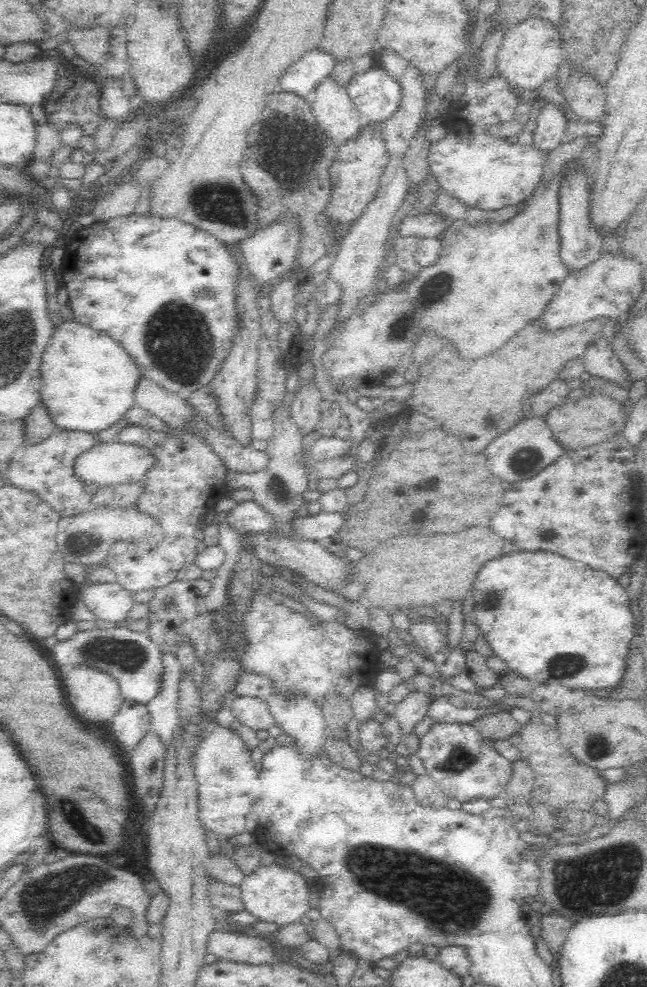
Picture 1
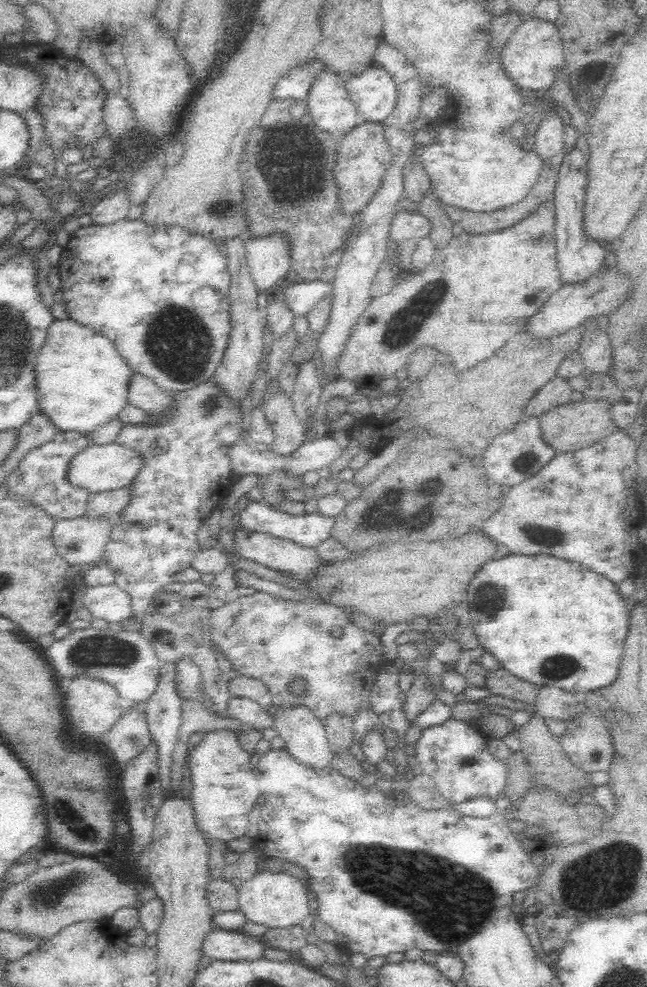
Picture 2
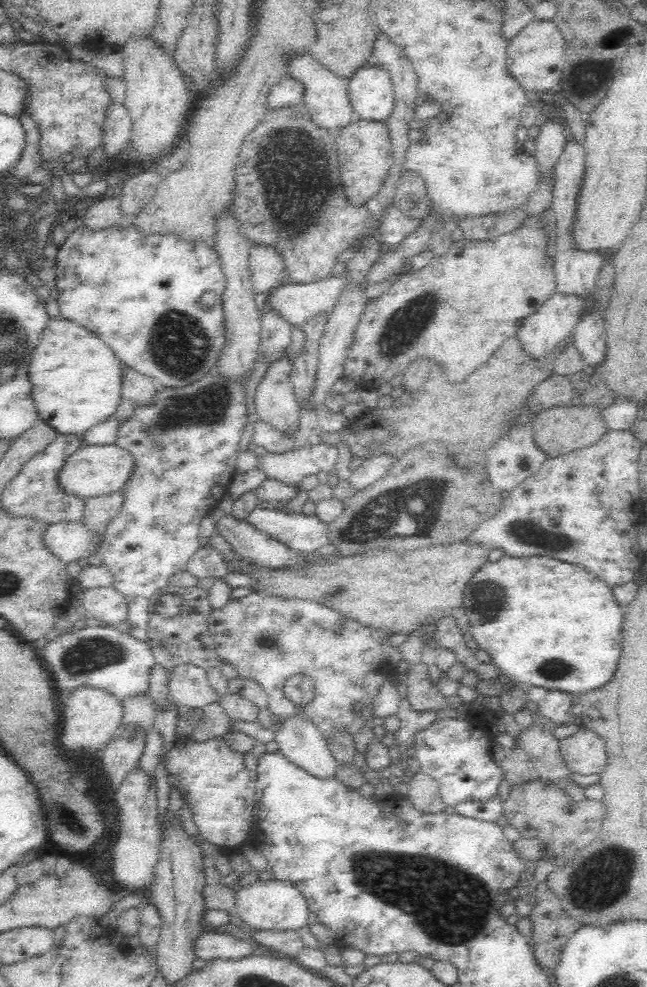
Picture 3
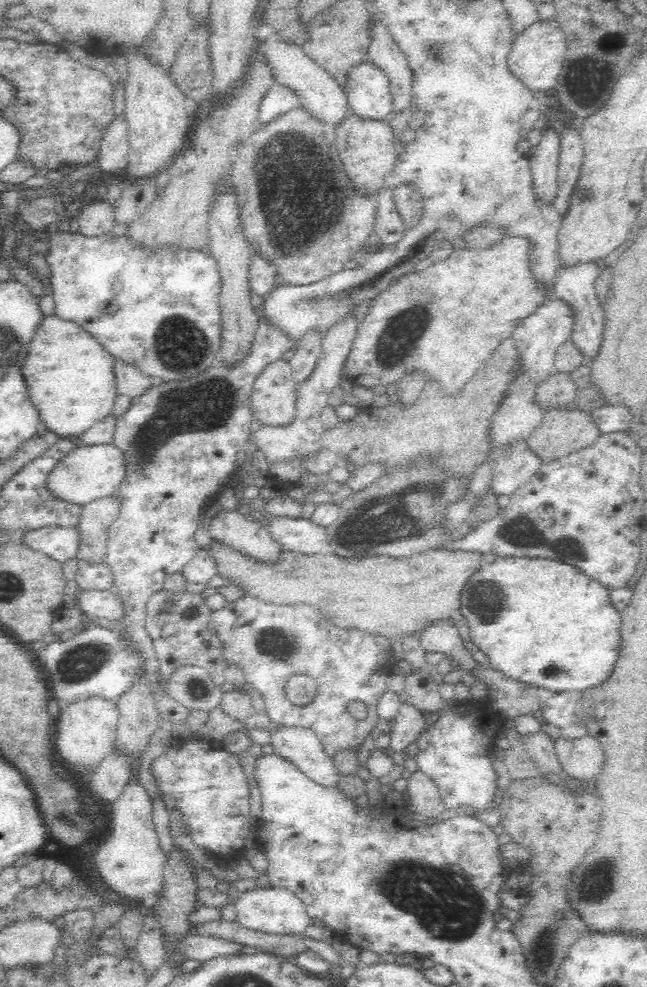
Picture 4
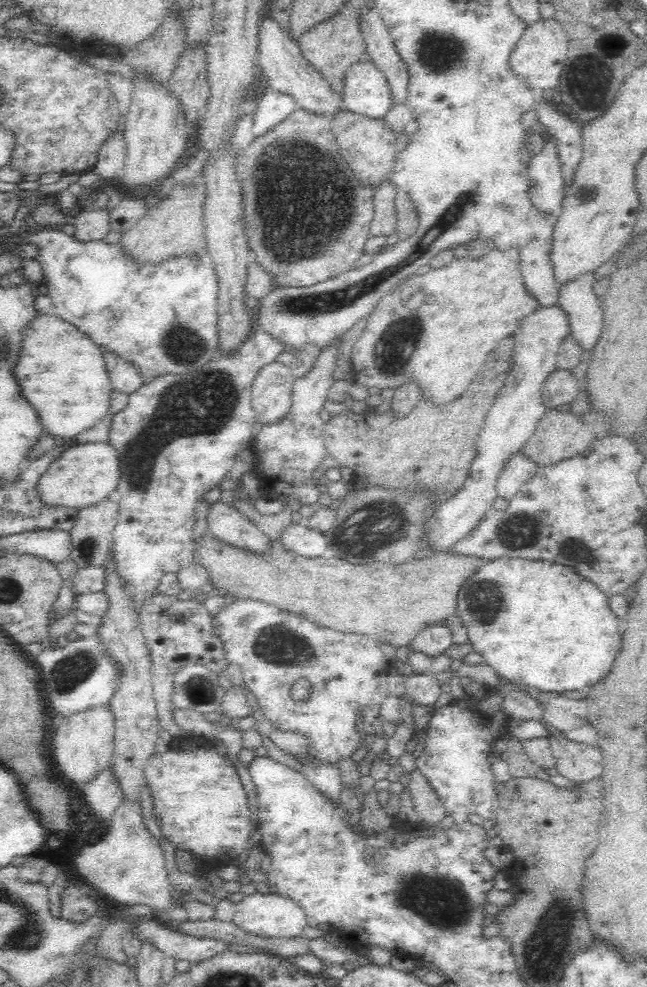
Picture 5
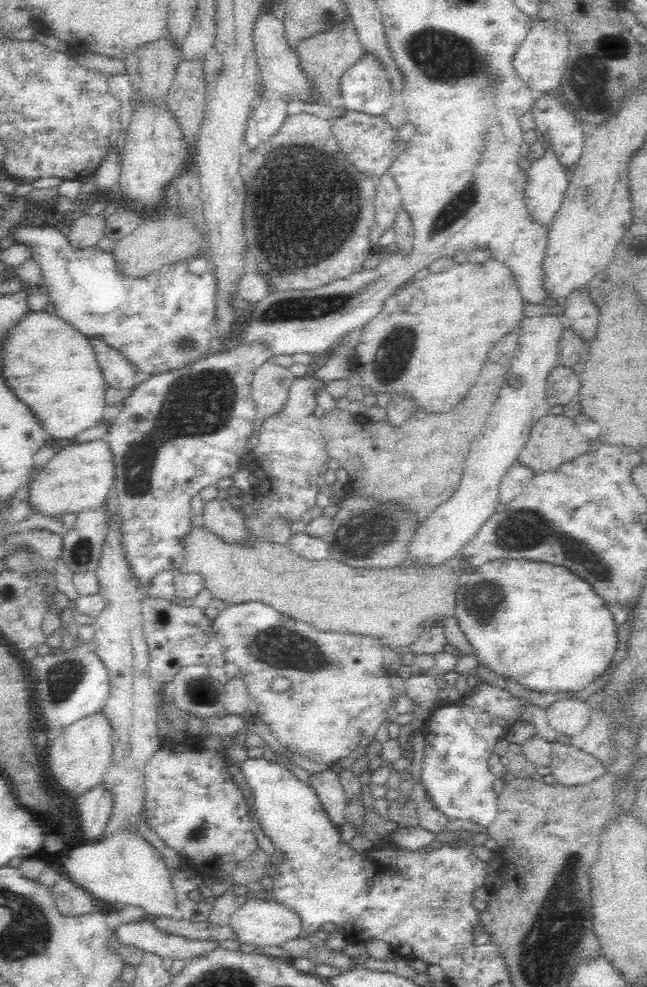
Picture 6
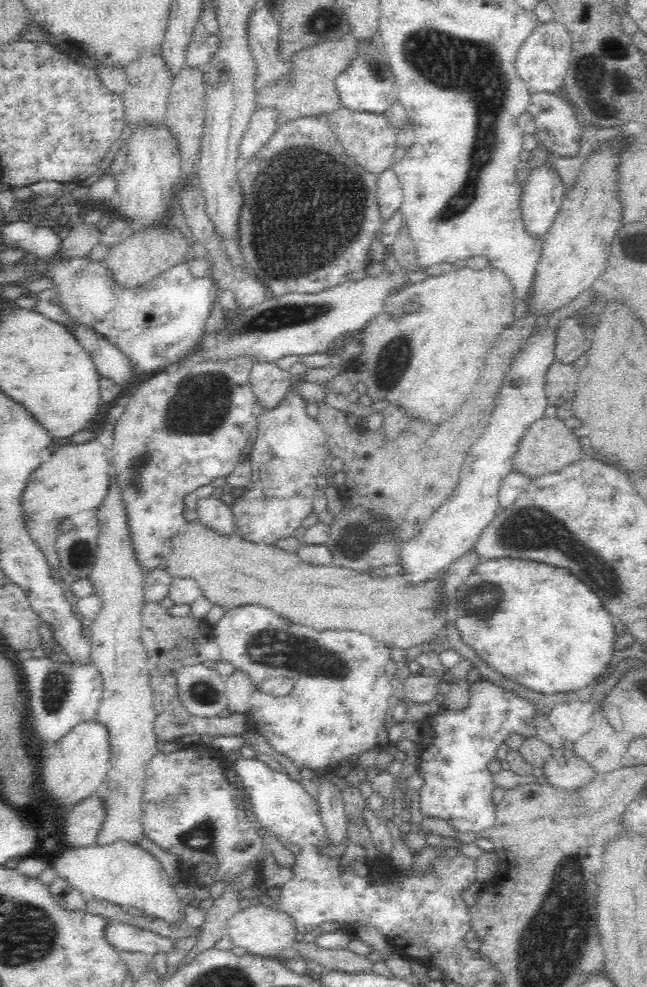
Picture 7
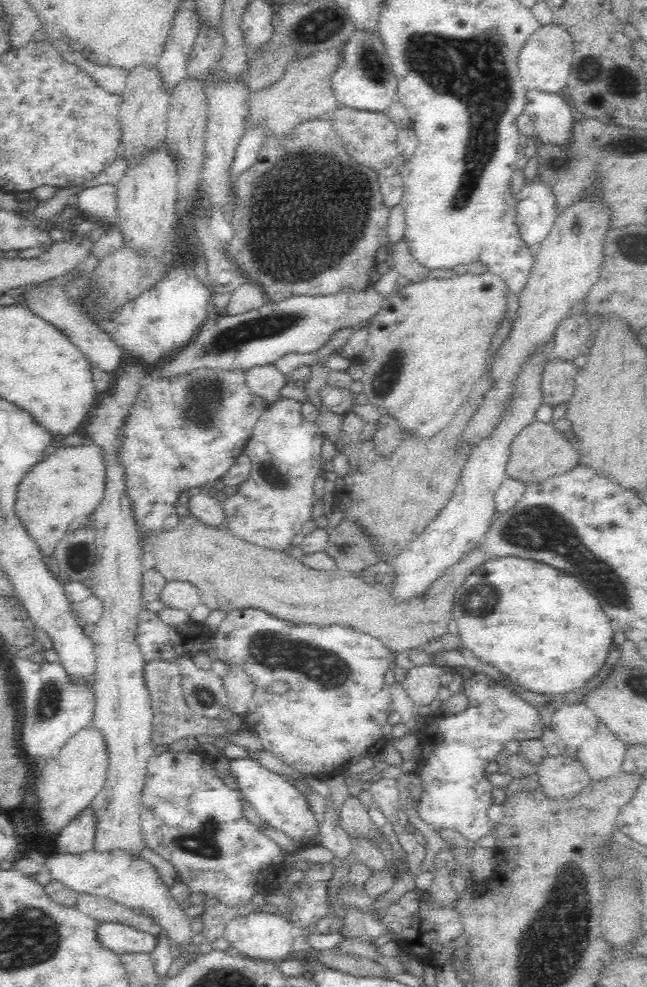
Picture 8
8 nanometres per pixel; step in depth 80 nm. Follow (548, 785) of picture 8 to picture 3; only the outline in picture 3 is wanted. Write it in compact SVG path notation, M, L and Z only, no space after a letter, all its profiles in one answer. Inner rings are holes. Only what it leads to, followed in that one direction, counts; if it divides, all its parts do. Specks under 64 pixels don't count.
M578 715L572 722L574 732L570 736L559 739L559 747L561 753L564 755L567 765L578 772L578 774L589 775L596 774L596 772L604 772L606 764L608 764L608 752L606 751L606 740L600 737L592 728L586 728L580 721Z

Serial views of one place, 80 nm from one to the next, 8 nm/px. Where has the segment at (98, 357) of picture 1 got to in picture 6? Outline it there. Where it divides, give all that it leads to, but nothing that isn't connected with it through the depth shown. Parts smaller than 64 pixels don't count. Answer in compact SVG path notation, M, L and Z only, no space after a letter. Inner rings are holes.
M46 310L32 312L10 332L4 376L18 398L38 416L50 438L74 438L104 420L109 384L92 344L89 337Z

